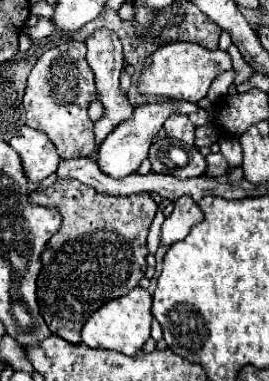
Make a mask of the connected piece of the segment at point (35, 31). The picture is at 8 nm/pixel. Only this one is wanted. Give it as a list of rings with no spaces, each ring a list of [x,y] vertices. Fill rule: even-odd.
[[[39,18],[39,22],[35,26],[23,28],[23,34],[27,34],[31,38],[31,42],[39,42],[39,40],[51,36],[53,30],[55,30],[55,26],[53,26],[53,22],[49,18]]]

